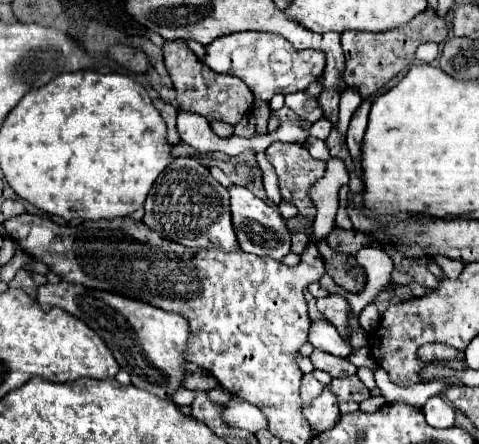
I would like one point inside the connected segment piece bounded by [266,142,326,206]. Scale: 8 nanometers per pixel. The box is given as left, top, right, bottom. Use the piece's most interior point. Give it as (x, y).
(295, 167)

